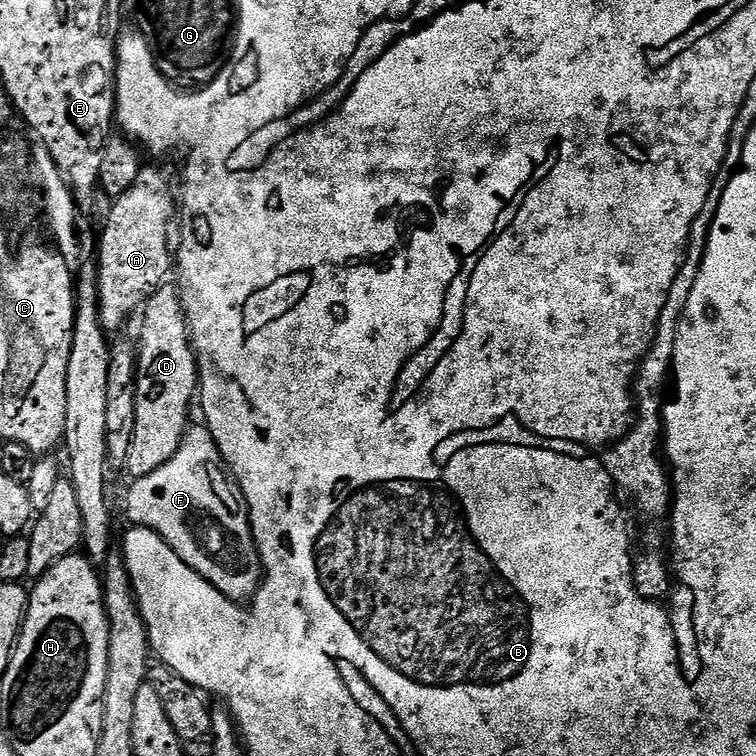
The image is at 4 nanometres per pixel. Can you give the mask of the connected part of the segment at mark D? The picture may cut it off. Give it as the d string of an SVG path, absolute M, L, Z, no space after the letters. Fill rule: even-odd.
M168 282L148 297L142 309L140 358L136 361L136 425L126 465L129 473L145 476L174 458L184 439L184 429L190 424L188 407L193 407L197 396L196 352L188 336L177 285Z

